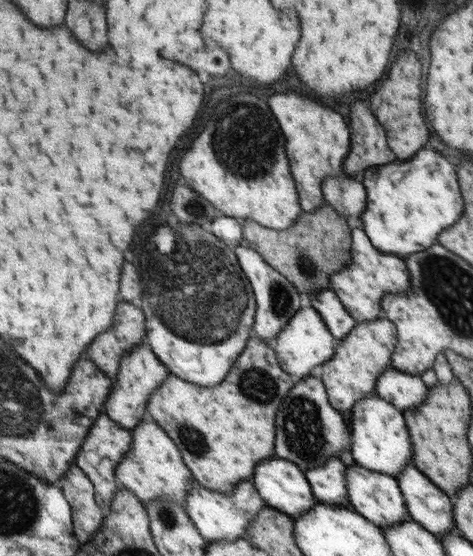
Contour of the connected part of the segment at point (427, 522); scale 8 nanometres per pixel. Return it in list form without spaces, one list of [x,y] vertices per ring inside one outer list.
[[[412,462],[405,464],[396,479],[405,496],[410,520],[439,538],[456,528],[452,497],[438,488]]]

